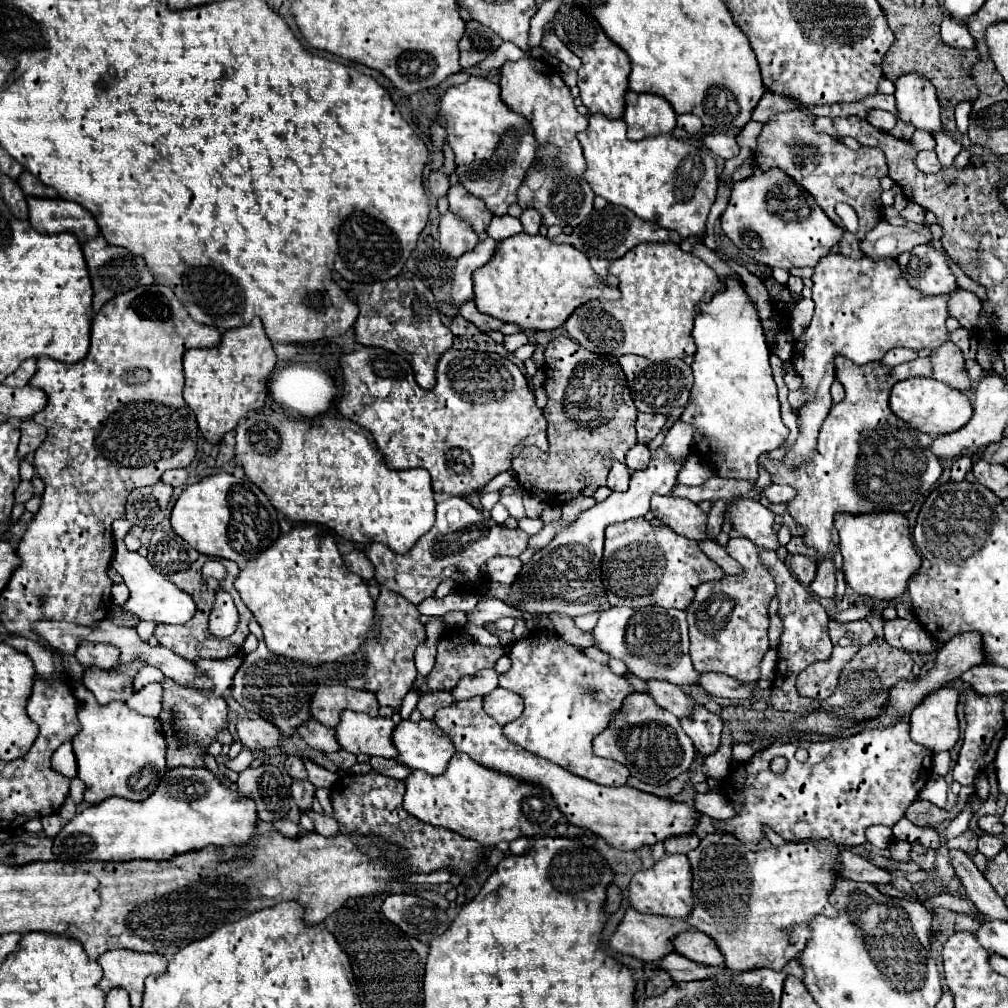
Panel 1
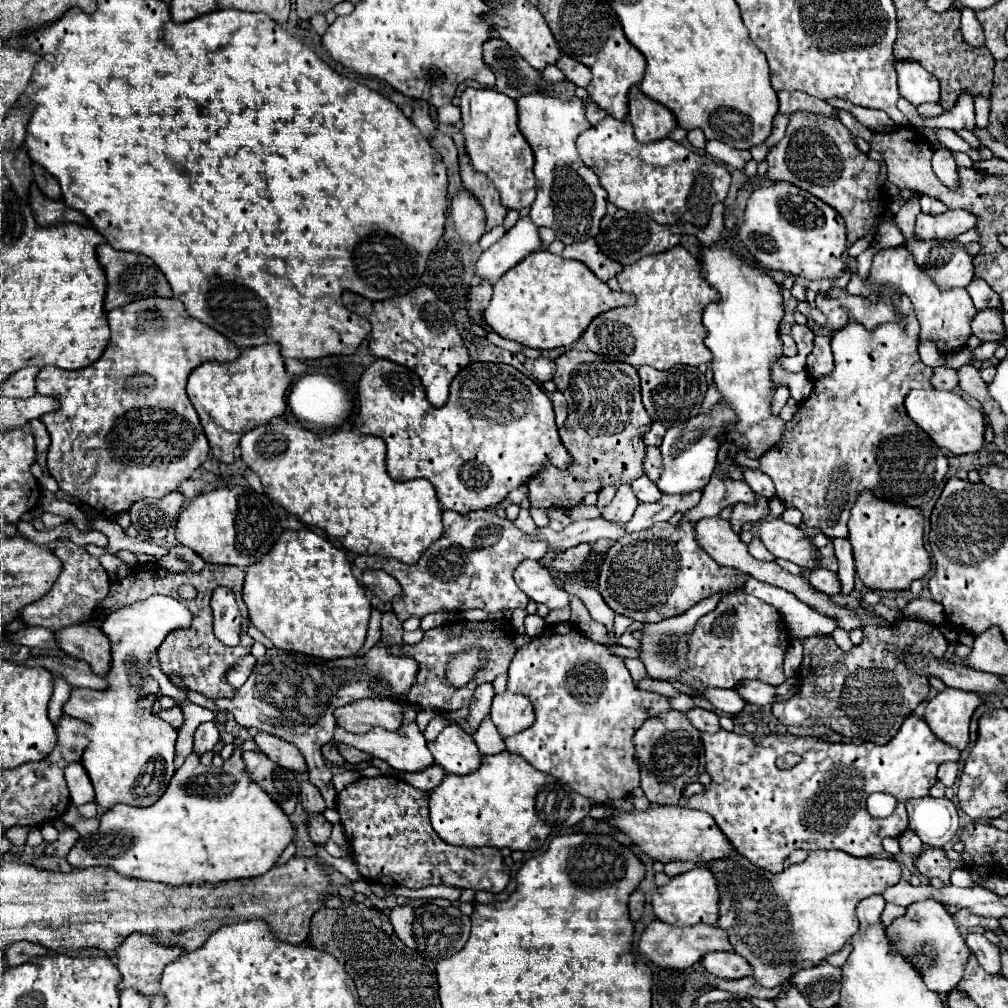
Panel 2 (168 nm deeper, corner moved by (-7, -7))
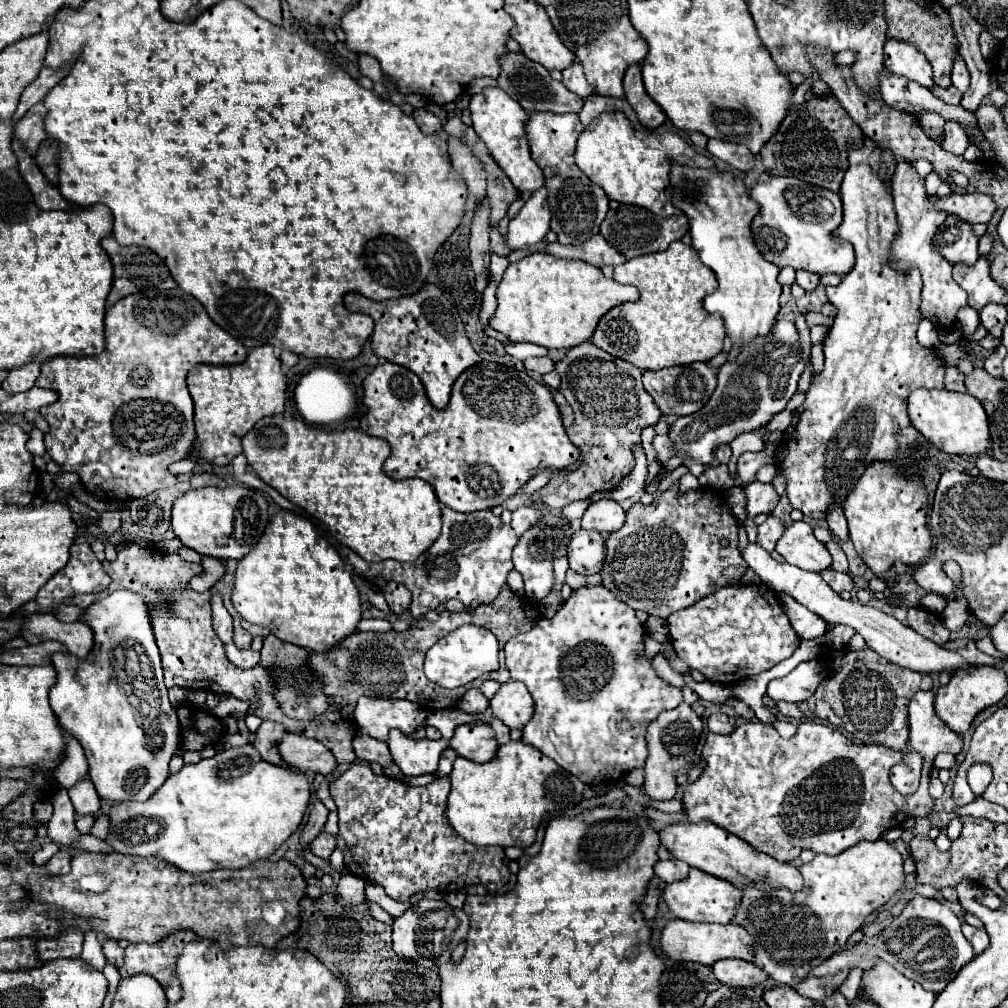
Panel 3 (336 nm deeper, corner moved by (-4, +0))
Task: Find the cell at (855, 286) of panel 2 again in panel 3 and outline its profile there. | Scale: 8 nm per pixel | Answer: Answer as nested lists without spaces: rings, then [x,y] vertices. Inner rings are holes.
[[[863,139],[863,145],[861,147],[849,147],[849,169],[845,171],[845,177],[843,177],[843,183],[841,183],[841,199],[843,199],[843,223],[841,227],[837,229],[837,235],[847,239],[853,247],[855,247],[855,257],[857,257],[857,263],[853,267],[851,273],[847,273],[841,281],[841,285],[837,287],[827,287],[827,297],[829,301],[839,309],[837,317],[835,317],[835,323],[833,327],[829,329],[829,335],[827,339],[823,341],[823,353],[825,353],[825,369],[815,377],[815,381],[811,383],[809,391],[807,391],[807,399],[801,403],[801,407],[793,413],[795,415],[795,423],[785,431],[785,443],[787,443],[787,455],[785,459],[781,461],[779,465],[779,473],[787,477],[787,497],[789,497],[789,503],[793,505],[793,509],[799,509],[805,517],[813,517],[813,519],[825,519],[825,513],[827,513],[827,507],[831,503],[843,503],[845,497],[849,495],[849,491],[855,487],[857,479],[863,475],[865,467],[871,463],[871,461],[891,461],[891,463],[899,463],[901,467],[905,467],[905,473],[907,477],[913,477],[913,475],[925,475],[925,467],[927,467],[927,459],[929,459],[929,453],[927,453],[927,439],[909,423],[909,417],[907,417],[907,397],[911,391],[915,389],[943,389],[943,375],[945,375],[945,365],[943,361],[939,359],[939,355],[935,353],[935,349],[929,349],[929,347],[923,347],[919,345],[917,337],[915,337],[915,331],[917,331],[917,325],[921,321],[921,273],[917,269],[911,269],[909,273],[901,273],[897,269],[891,267],[889,263],[889,255],[891,255],[891,243],[895,239],[895,235],[899,233],[899,223],[897,223],[897,217],[895,217],[895,209],[893,209],[893,197],[891,197],[891,189],[887,187],[887,183],[893,179],[895,175],[895,155],[887,149],[881,149],[879,145],[875,145],[871,139]]]

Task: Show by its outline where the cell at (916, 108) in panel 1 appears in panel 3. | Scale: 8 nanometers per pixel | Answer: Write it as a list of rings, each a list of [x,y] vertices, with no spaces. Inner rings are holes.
[[[887,39],[885,49],[883,49],[883,59],[885,59],[885,67],[891,73],[897,73],[897,75],[903,75],[907,79],[913,79],[923,87],[933,85],[931,63],[911,43],[897,41],[897,39]]]

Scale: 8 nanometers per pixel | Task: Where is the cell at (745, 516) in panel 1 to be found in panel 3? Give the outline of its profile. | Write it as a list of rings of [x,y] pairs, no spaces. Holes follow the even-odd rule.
[[[805,521],[791,523],[785,529],[783,537],[777,541],[775,551],[779,555],[783,555],[787,563],[791,563],[799,569],[805,569],[805,571],[821,573],[821,571],[829,569],[833,563],[825,545],[815,539],[813,527]]]

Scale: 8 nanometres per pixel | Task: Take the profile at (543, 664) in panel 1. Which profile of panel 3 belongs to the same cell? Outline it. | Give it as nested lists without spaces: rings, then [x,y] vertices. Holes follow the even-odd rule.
[[[601,583],[599,585],[581,585],[579,589],[575,589],[571,593],[571,597],[563,603],[563,607],[551,617],[551,619],[541,619],[531,631],[527,633],[521,633],[513,639],[507,641],[505,645],[505,655],[507,655],[507,669],[511,673],[511,679],[513,681],[521,681],[525,683],[525,687],[529,689],[529,693],[533,695],[535,699],[535,715],[533,719],[523,727],[523,741],[537,747],[543,755],[547,755],[549,759],[553,759],[559,767],[563,767],[565,771],[573,773],[577,779],[581,779],[583,783],[599,783],[599,781],[617,781],[621,779],[625,773],[629,773],[631,769],[635,767],[643,767],[645,765],[645,759],[647,759],[647,725],[651,721],[655,721],[659,717],[661,711],[667,711],[667,709],[675,709],[683,703],[683,693],[681,689],[665,683],[657,671],[653,669],[651,665],[651,659],[645,657],[645,627],[639,623],[639,619],[635,617],[635,611],[621,603],[609,589],[605,589]]]

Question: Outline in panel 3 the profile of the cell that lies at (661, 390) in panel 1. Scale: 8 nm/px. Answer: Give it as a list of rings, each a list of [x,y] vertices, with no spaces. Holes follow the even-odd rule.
[[[693,363],[687,367],[673,367],[661,371],[645,371],[643,373],[645,391],[655,399],[663,415],[691,415],[699,411],[717,387],[717,375],[707,363]]]

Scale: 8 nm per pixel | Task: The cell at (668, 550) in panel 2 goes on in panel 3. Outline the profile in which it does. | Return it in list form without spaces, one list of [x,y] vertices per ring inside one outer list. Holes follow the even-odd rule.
[[[673,483],[651,505],[635,503],[627,511],[625,525],[607,537],[607,557],[601,571],[603,585],[623,603],[663,619],[721,587],[739,583],[747,571],[737,549],[739,521],[731,513],[725,493],[715,487],[697,487],[675,497],[677,489],[679,483]],[[723,537],[731,541],[729,547],[721,547]]]

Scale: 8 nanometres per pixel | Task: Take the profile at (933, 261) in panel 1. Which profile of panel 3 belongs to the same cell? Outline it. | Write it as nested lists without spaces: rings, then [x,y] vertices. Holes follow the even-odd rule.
[[[949,215],[945,223],[937,229],[933,243],[937,251],[953,265],[955,263],[973,265],[979,257],[977,253],[979,237],[973,233],[973,227],[969,223],[955,215]]]

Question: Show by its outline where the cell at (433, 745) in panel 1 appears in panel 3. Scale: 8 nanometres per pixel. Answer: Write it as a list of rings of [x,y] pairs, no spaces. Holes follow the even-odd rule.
[[[465,723],[455,729],[455,735],[449,743],[461,757],[471,759],[475,763],[487,763],[497,755],[499,743],[495,739],[493,729],[483,723]]]

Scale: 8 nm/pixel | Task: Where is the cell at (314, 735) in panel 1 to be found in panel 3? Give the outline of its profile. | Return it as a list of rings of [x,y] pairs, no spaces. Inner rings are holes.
[[[359,733],[353,739],[353,747],[355,747],[357,759],[371,761],[371,763],[379,763],[383,767],[389,767],[393,763],[391,753],[389,753],[389,747],[385,745],[385,741],[377,741],[377,739],[369,737],[369,735]]]

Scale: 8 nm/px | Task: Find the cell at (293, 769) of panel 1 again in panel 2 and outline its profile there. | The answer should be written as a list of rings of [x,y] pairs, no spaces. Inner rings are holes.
[[[308,780],[300,782],[300,798],[302,798],[302,806],[308,814],[320,814],[326,808],[322,792]]]

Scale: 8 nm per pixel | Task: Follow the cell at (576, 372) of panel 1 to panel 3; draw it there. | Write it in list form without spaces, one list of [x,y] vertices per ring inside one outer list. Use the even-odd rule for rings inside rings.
[[[583,343],[569,349],[567,355],[555,367],[561,375],[561,385],[557,391],[575,411],[575,423],[567,429],[567,435],[573,445],[581,449],[585,461],[573,473],[553,475],[551,481],[539,491],[541,499],[549,507],[561,509],[573,501],[591,497],[595,491],[615,489],[621,479],[633,471],[631,445],[639,443],[643,427],[655,425],[659,421],[661,411],[655,405],[653,397],[643,389],[641,371],[627,361],[611,357],[593,343]],[[617,391],[623,391],[623,397],[631,397],[631,393],[637,393],[637,407],[625,403],[623,409],[617,409]]]

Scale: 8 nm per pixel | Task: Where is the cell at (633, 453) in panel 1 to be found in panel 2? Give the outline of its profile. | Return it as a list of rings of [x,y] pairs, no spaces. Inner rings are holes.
[[[648,446],[646,448],[646,458],[644,458],[644,474],[656,482],[656,478],[660,478],[660,450],[656,446]]]

